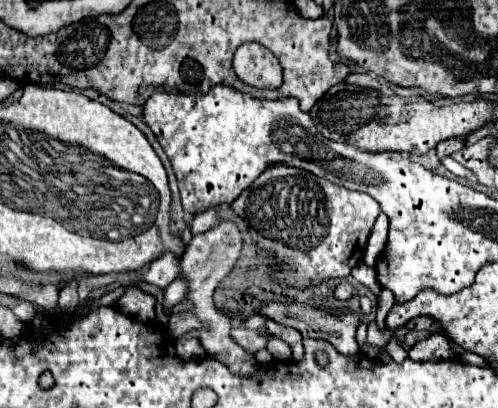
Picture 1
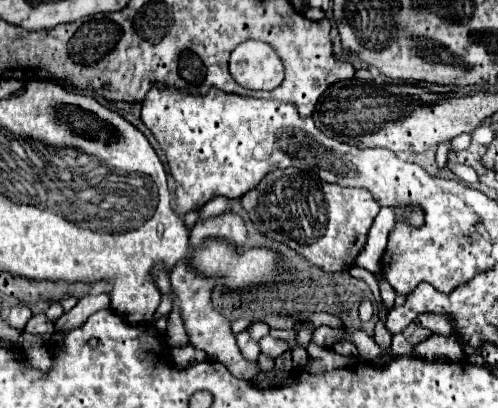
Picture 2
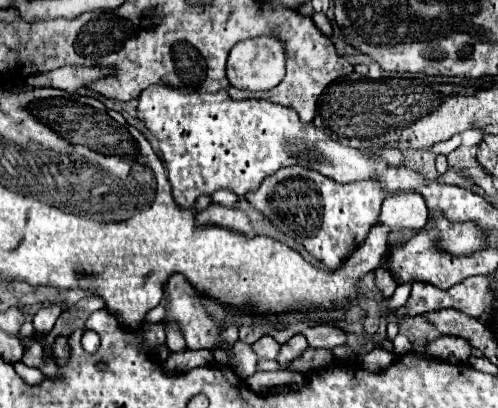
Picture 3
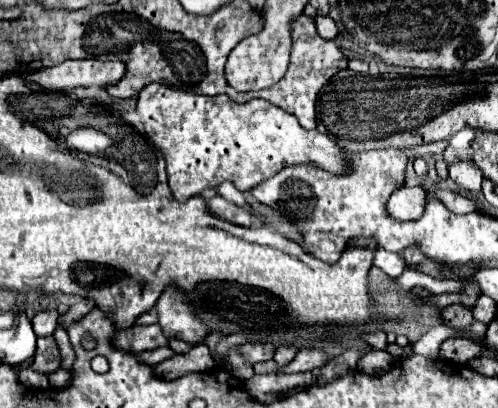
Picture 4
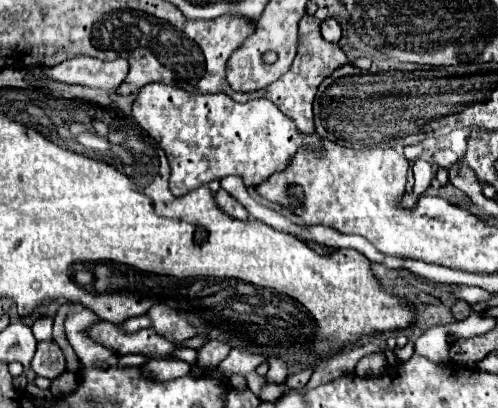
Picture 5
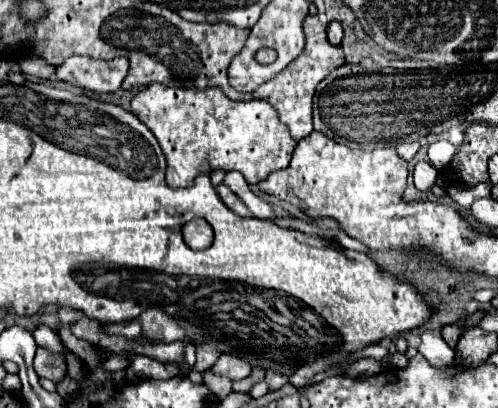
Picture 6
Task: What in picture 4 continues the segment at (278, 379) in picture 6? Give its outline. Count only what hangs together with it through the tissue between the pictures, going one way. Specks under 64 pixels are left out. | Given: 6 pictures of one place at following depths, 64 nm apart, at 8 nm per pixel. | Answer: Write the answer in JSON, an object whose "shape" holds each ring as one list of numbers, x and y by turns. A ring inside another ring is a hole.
{"shape":[[282,346,282,348,278,348,278,350,276,350,274,360,276,360,278,364,288,364,288,362,296,356,296,352,298,352,298,348,296,348,296,346]]}

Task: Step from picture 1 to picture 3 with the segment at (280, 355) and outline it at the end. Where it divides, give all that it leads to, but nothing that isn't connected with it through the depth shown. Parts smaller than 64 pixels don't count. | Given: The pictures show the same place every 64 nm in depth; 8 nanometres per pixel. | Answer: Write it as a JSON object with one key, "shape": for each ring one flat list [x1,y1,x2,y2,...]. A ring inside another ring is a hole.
{"shape":[[262,336,256,344,252,344,258,358,276,358,280,352,280,344,272,336]]}

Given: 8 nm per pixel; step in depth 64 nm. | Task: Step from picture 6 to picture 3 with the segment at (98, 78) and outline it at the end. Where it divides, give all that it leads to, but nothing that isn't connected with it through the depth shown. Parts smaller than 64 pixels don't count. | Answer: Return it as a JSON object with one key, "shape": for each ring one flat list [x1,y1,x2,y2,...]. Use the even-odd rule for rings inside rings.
{"shape":[[64,66,54,72,29,76,26,84,33,87,52,87,66,90,66,92,76,92,84,86,88,86,92,80,112,74,112,70,106,68,74,68,74,66]]}

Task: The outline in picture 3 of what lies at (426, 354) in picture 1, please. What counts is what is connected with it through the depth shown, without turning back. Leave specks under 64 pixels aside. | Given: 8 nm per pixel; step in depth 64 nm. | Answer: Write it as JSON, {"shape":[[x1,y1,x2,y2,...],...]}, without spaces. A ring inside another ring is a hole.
{"shape":[[441,336,426,344,426,354,436,360,450,363,467,363,470,358,470,343,457,336]]}

